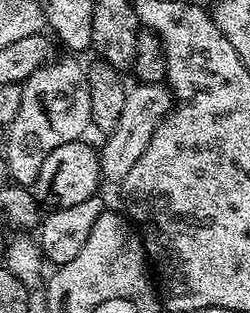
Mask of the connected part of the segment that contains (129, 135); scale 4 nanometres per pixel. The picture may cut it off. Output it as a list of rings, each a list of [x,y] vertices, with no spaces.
[[[140,83],[136,88],[129,90],[125,97],[125,105],[122,115],[118,117],[117,125],[112,131],[107,132],[104,144],[99,144],[98,154],[100,157],[100,174],[105,180],[108,179],[113,185],[119,184],[130,173],[134,161],[142,157],[146,145],[150,145],[150,137],[158,129],[158,125],[164,116],[172,110],[174,100],[167,86],[158,83]]]

